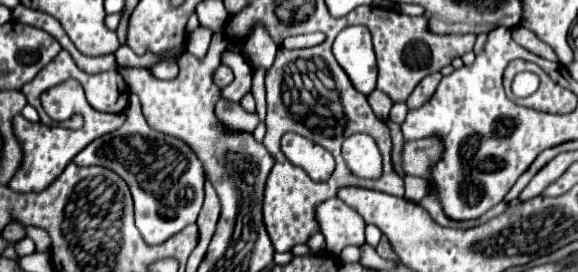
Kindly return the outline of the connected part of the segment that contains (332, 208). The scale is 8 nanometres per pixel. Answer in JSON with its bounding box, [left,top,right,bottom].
[315,198,365,254]

